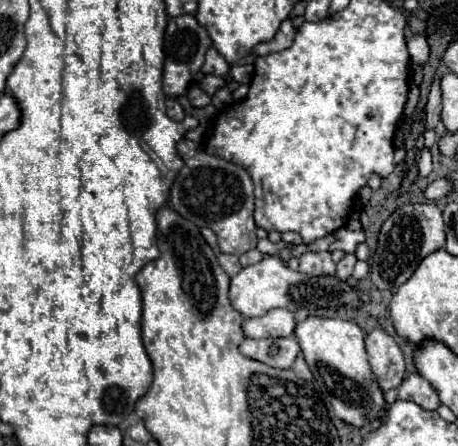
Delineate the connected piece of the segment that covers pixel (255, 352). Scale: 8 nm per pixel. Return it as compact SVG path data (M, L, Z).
M277 337L277 339L245 339L239 345L239 351L255 361L261 361L269 367L289 369L299 353L299 343L295 337Z

